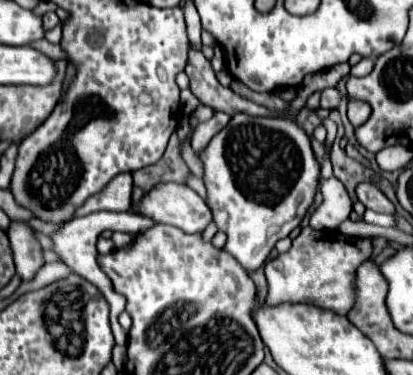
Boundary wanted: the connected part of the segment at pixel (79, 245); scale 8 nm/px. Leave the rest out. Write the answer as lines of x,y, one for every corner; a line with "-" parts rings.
98,211
98,213
90,213
86,217
78,217
78,219
72,219
68,223
64,223
60,227
60,231
56,235
52,235
52,241
54,241
54,251
62,257
62,261
72,269
76,271
80,277
88,279
92,285
96,285
100,289
100,293
106,297
108,305
110,305
110,324
112,333
114,335
115,342
118,345
126,345
127,332
122,329
118,323
118,315
124,311
124,297
120,293
114,291
110,279
106,277
106,273
100,271
98,267
98,251
96,251
96,237
104,231
104,229
112,229
112,231
126,231
126,233
140,233
140,231
146,231
148,227
152,227
154,221
150,221
148,217
142,217
138,213
132,213
132,211
122,211
122,213
106,213
106,211

